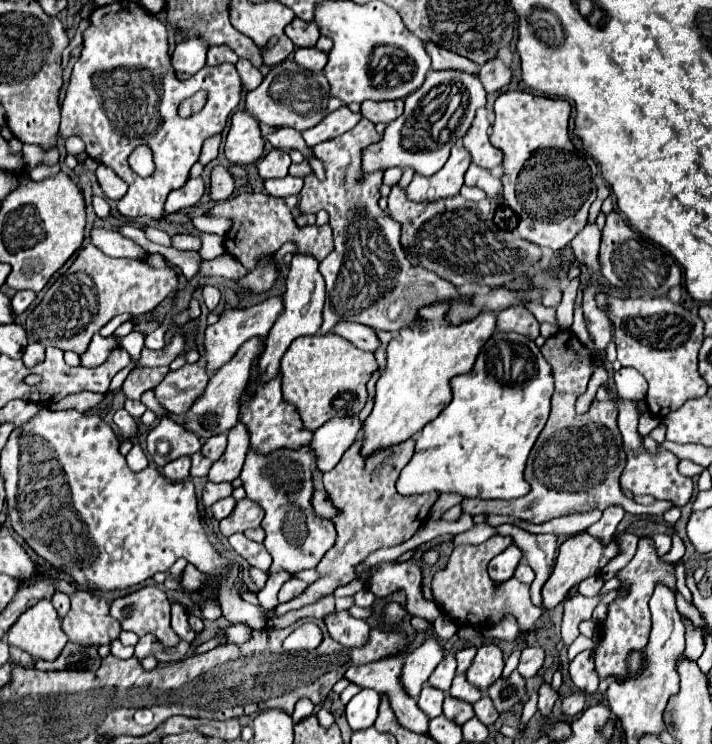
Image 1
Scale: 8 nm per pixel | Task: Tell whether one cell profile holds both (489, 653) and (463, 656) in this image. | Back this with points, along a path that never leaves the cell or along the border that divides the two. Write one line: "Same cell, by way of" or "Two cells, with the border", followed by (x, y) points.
Two cells, with the border (465, 674), (468, 671), (470, 664), (472, 664), (474, 658), (476, 657), (478, 644)

